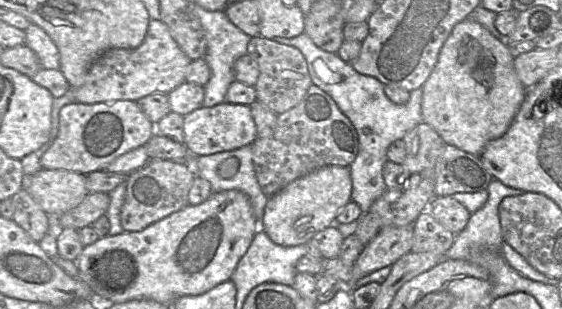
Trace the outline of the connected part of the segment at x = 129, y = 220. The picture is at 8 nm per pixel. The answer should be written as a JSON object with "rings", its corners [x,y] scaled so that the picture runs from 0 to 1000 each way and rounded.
{"rings":[[[267,515],[258,537],[231,560],[214,686],[219,748],[253,748],[336,663],[335,628],[347,573],[349,563],[331,537],[329,524],[315,518]]]}

